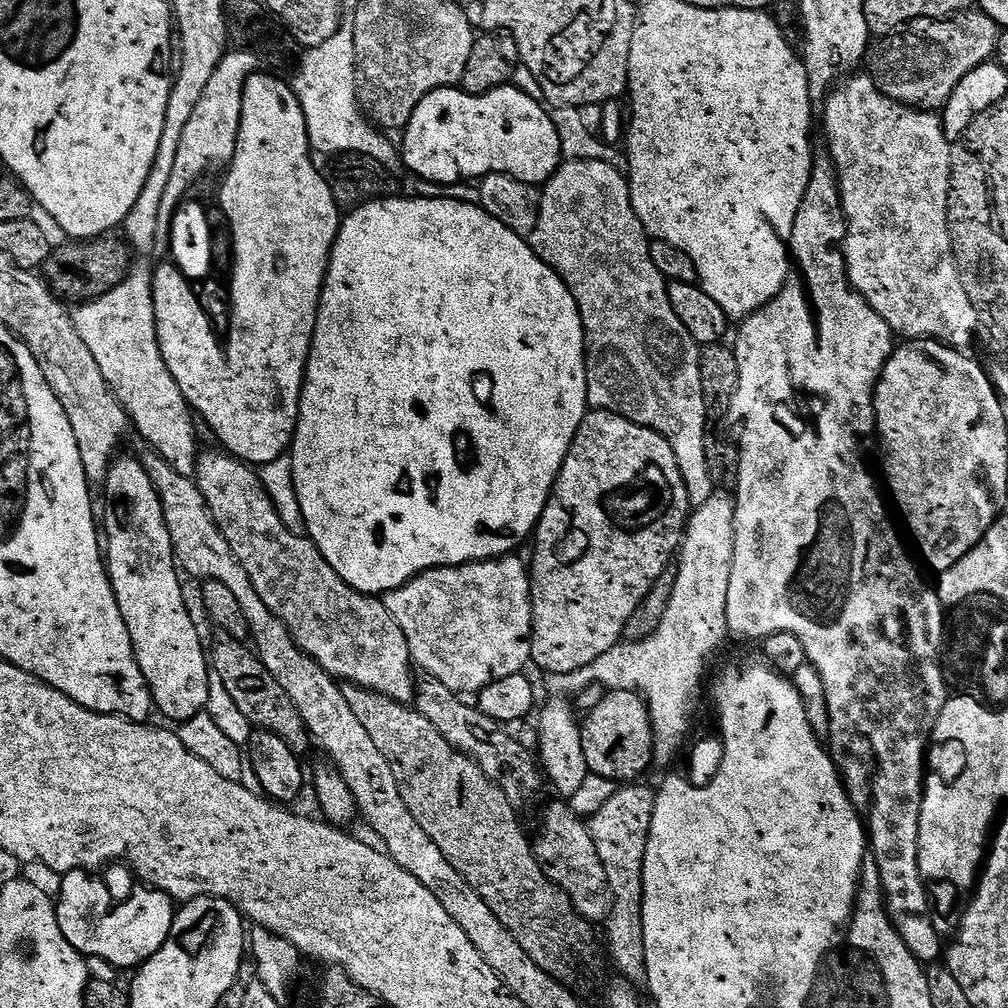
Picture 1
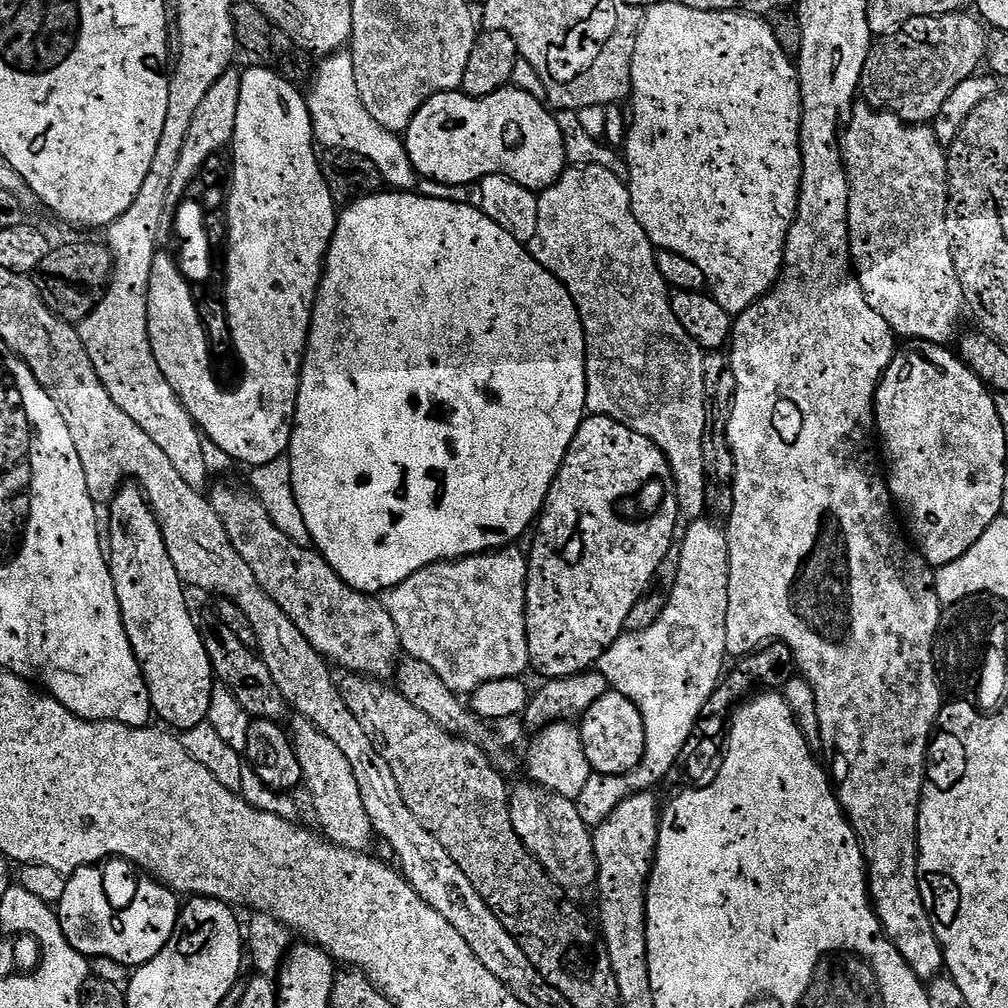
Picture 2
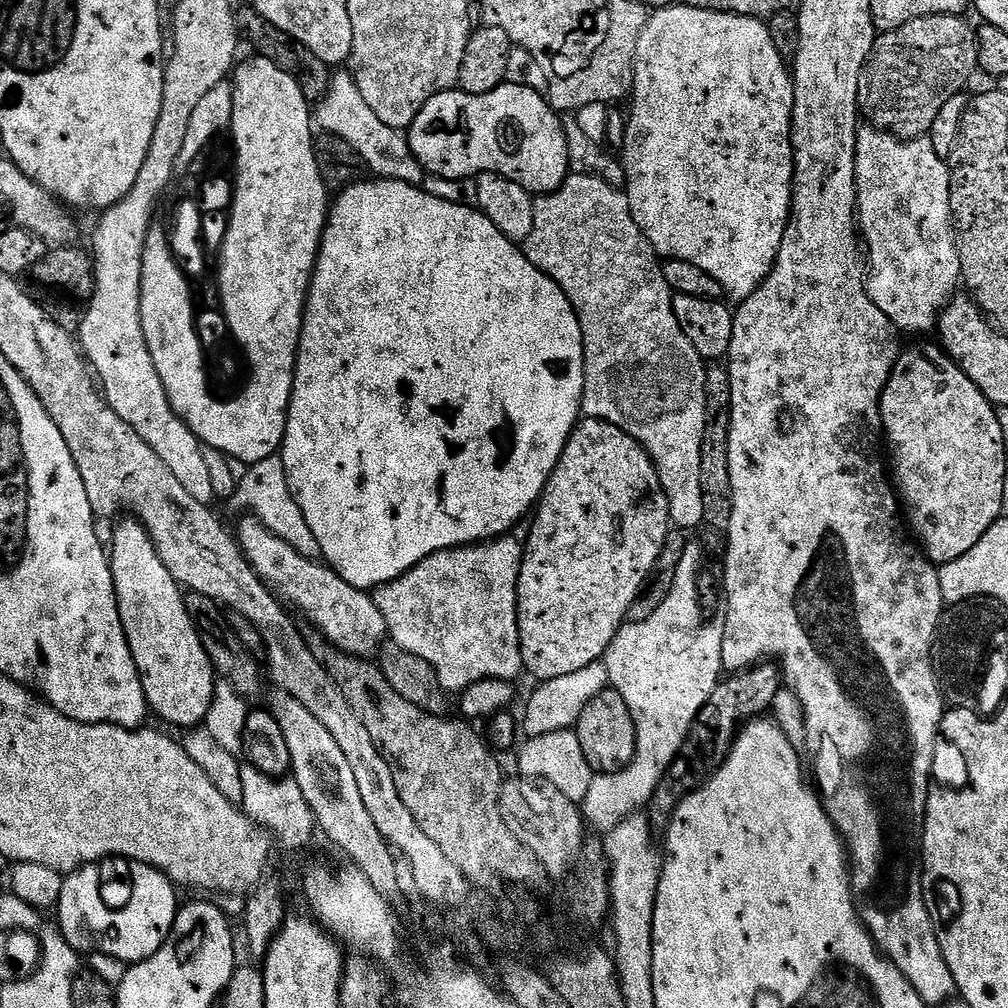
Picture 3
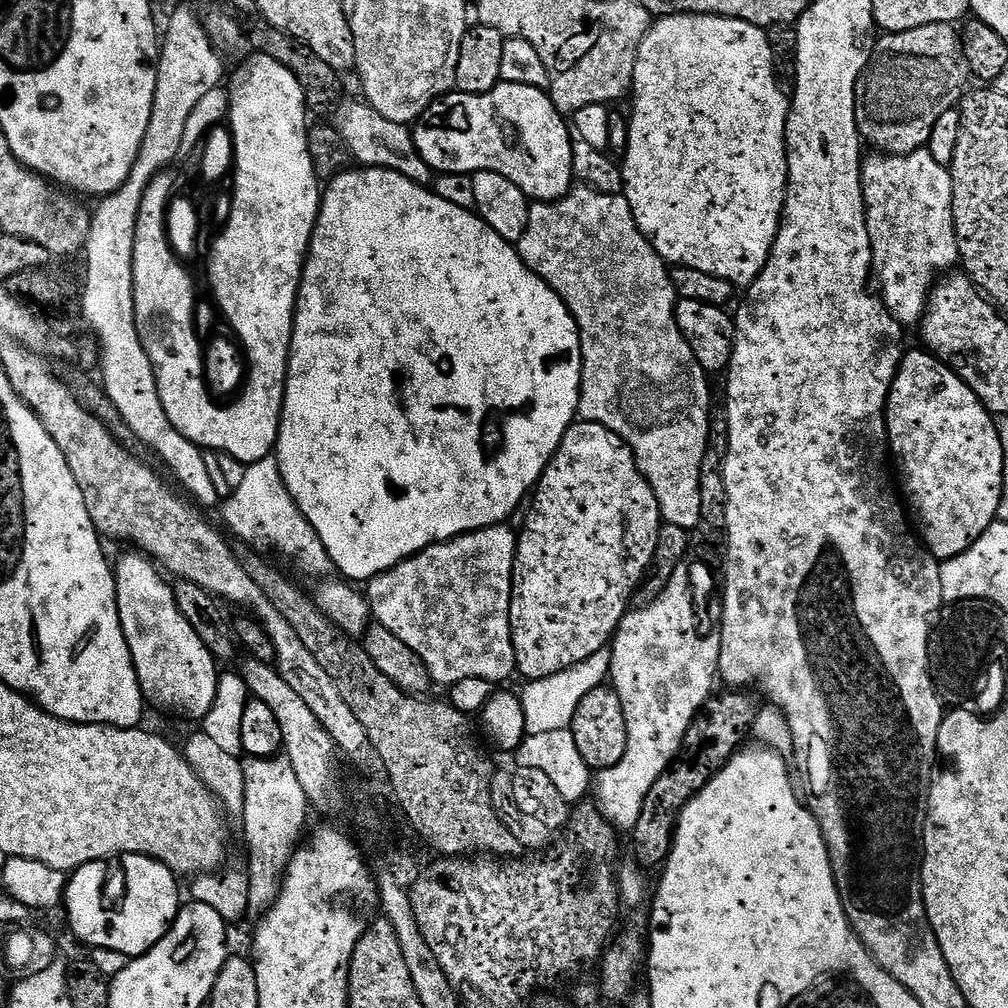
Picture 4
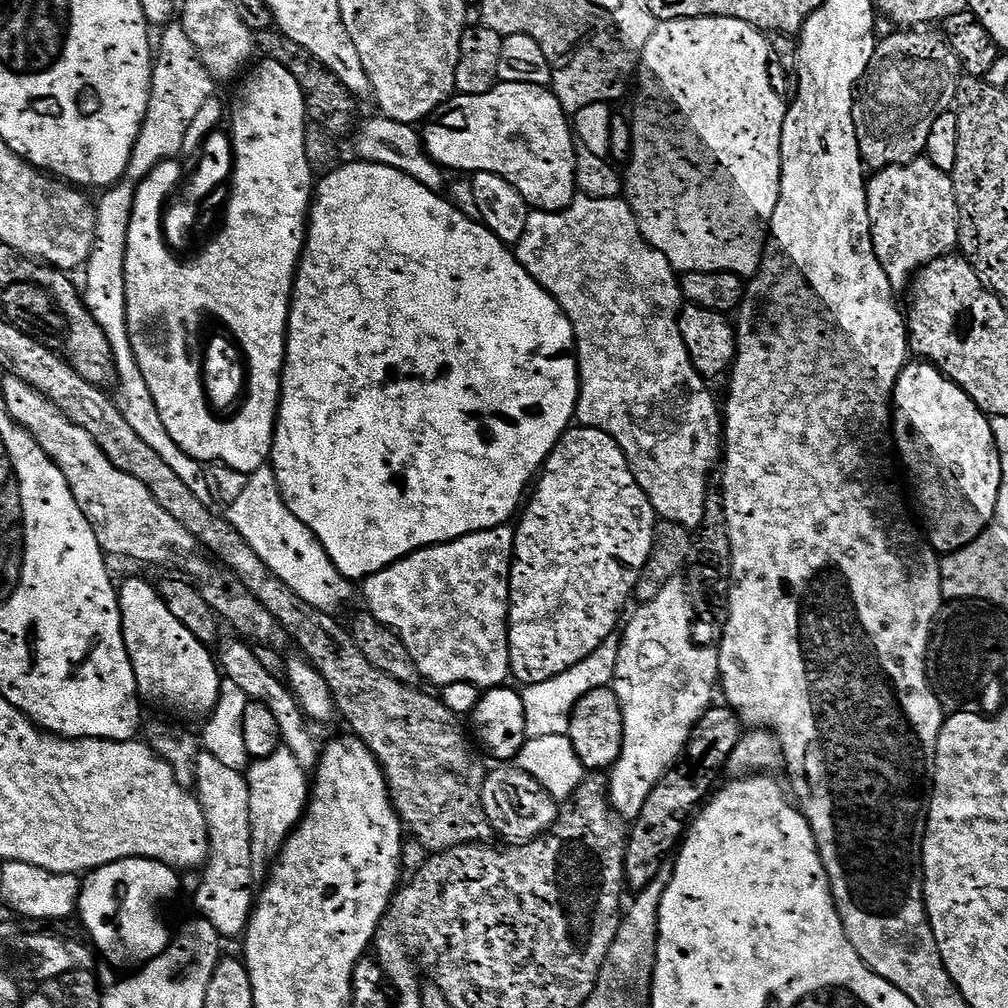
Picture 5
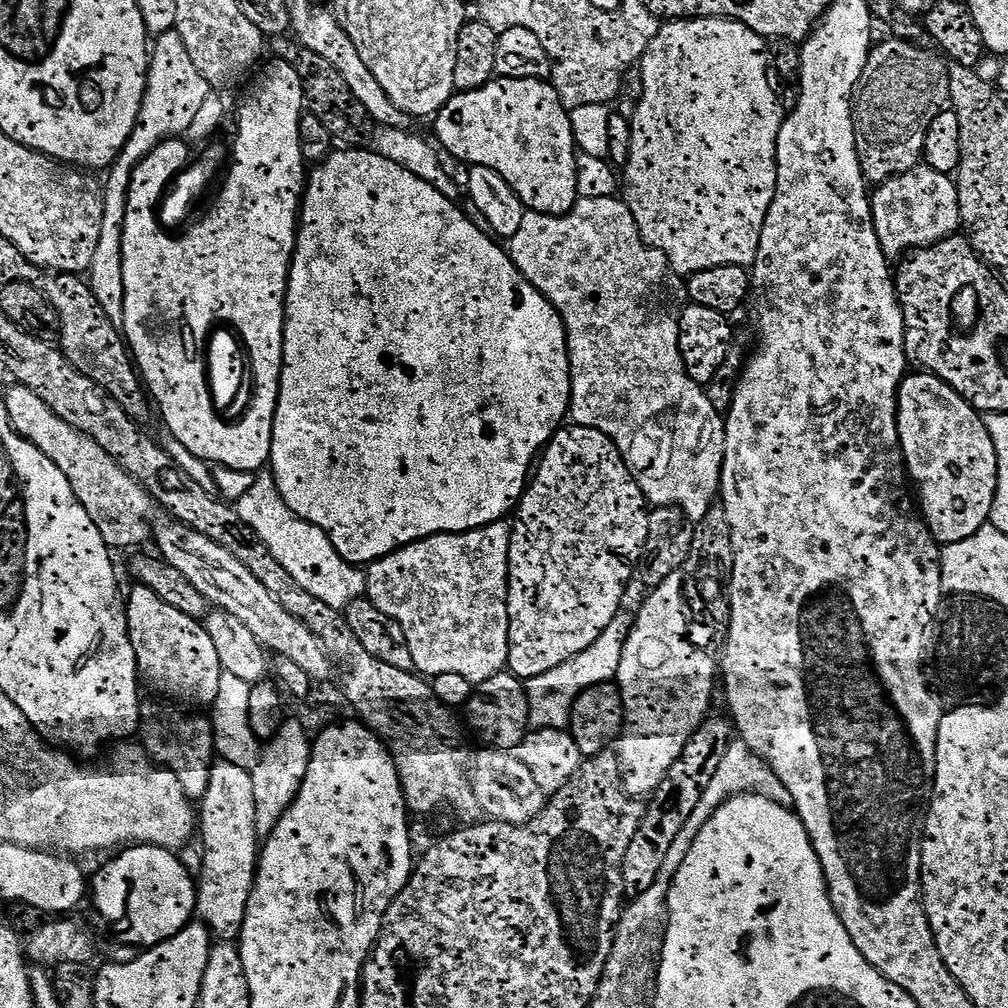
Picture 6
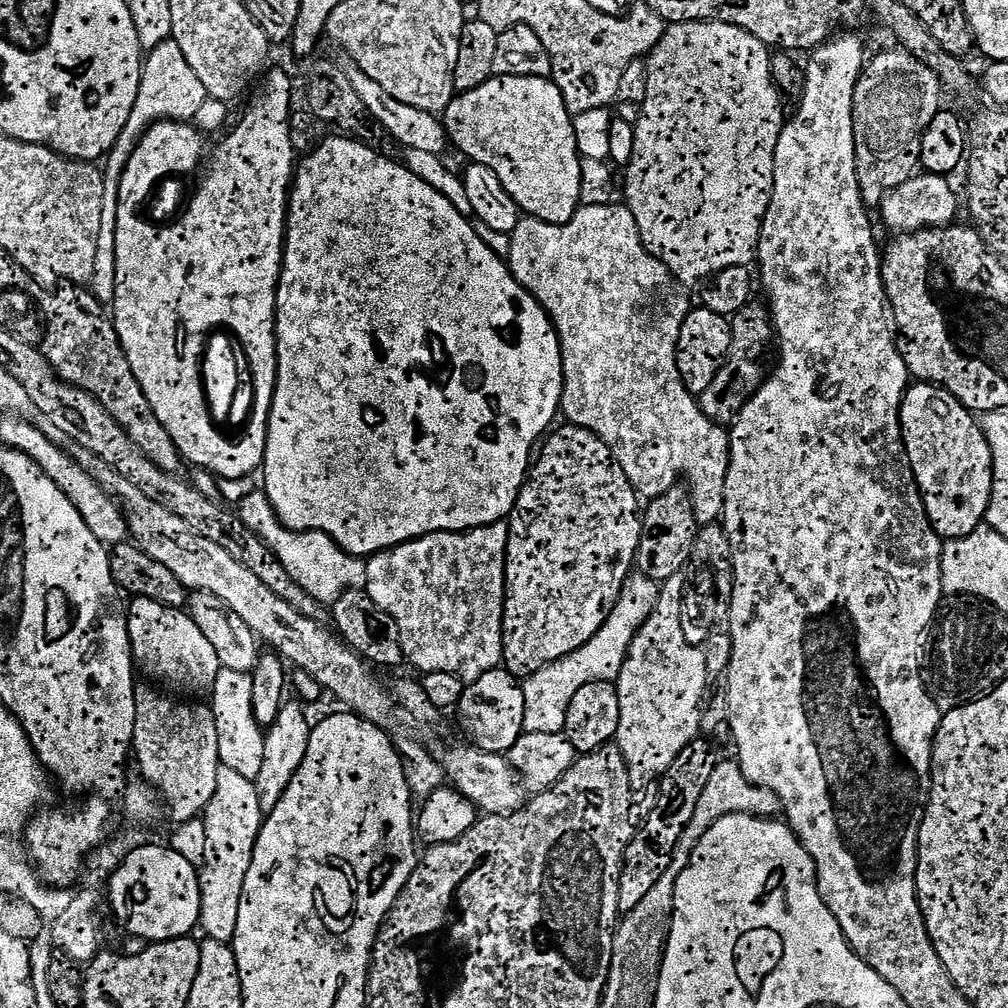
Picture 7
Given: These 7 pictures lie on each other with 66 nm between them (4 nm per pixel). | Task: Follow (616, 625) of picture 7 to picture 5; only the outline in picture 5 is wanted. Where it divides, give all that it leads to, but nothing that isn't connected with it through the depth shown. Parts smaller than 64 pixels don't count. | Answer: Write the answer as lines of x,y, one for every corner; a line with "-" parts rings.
616,634
607,636
588,657
575,664
573,668
567,668
565,672
560,672
549,680
527,685
522,695
526,706
526,730
529,737
546,734
566,736
570,730
572,712
576,709
577,702
586,694
590,694
590,690
613,683
619,649
620,636

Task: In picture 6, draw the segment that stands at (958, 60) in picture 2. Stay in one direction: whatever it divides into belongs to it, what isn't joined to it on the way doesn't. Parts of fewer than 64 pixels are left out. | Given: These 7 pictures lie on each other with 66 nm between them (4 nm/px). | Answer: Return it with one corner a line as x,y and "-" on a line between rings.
888,38
885,44
877,43
868,54
862,78
856,83
852,93
852,121
860,169
869,185
879,186
890,177
900,176
921,163
928,127
932,119
942,111
943,104
940,103
945,103
948,95
945,61
935,51
932,52
927,52
920,44

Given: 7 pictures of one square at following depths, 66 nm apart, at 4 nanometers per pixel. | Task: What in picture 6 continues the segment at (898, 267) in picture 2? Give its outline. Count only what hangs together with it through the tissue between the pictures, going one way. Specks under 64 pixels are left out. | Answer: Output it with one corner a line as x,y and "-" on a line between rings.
917,166
885,180
871,193
872,221
884,255
900,258
917,249
937,244
961,227
960,199
955,179
947,172

